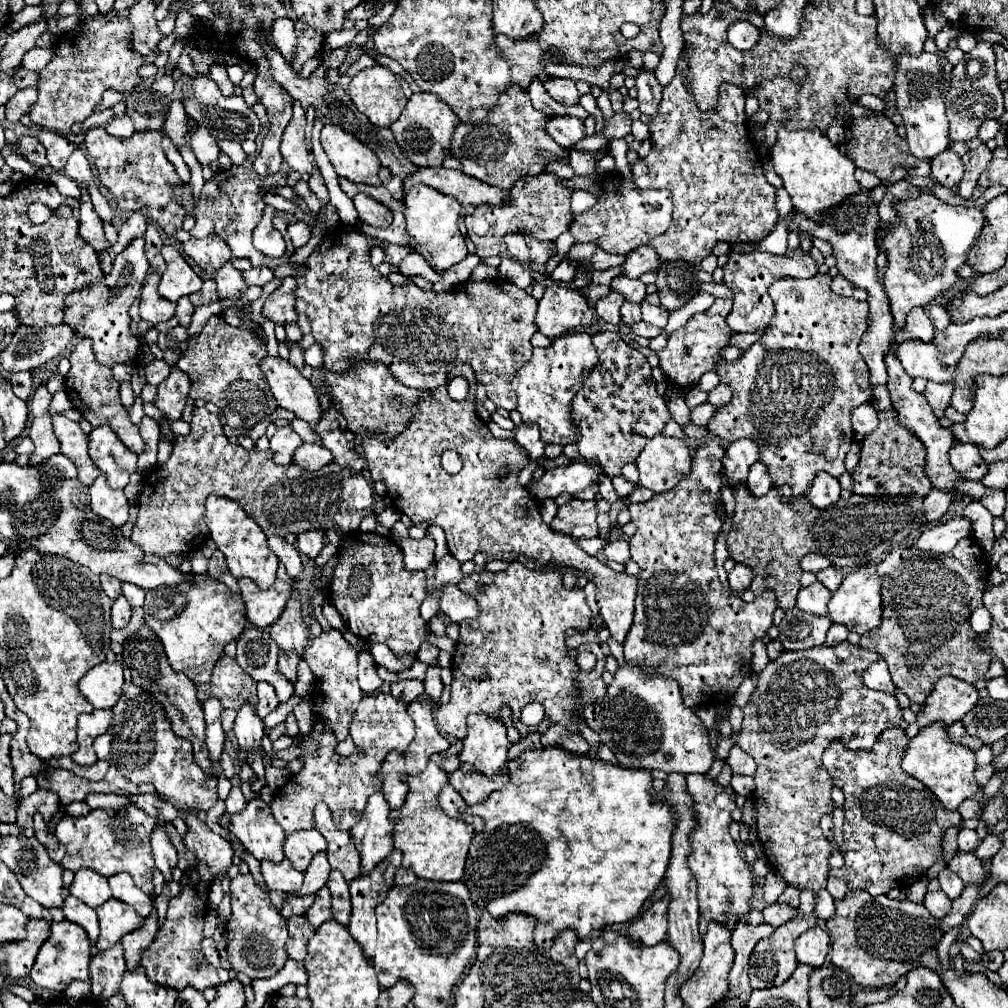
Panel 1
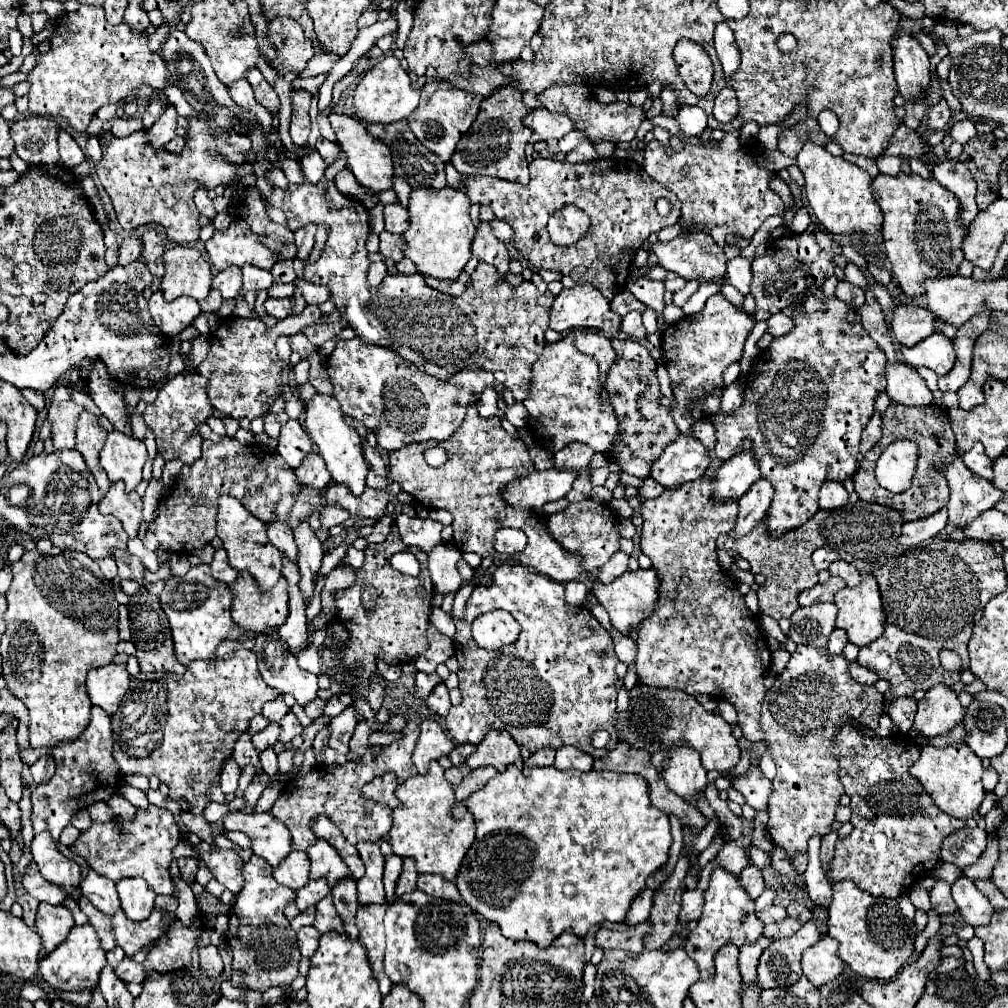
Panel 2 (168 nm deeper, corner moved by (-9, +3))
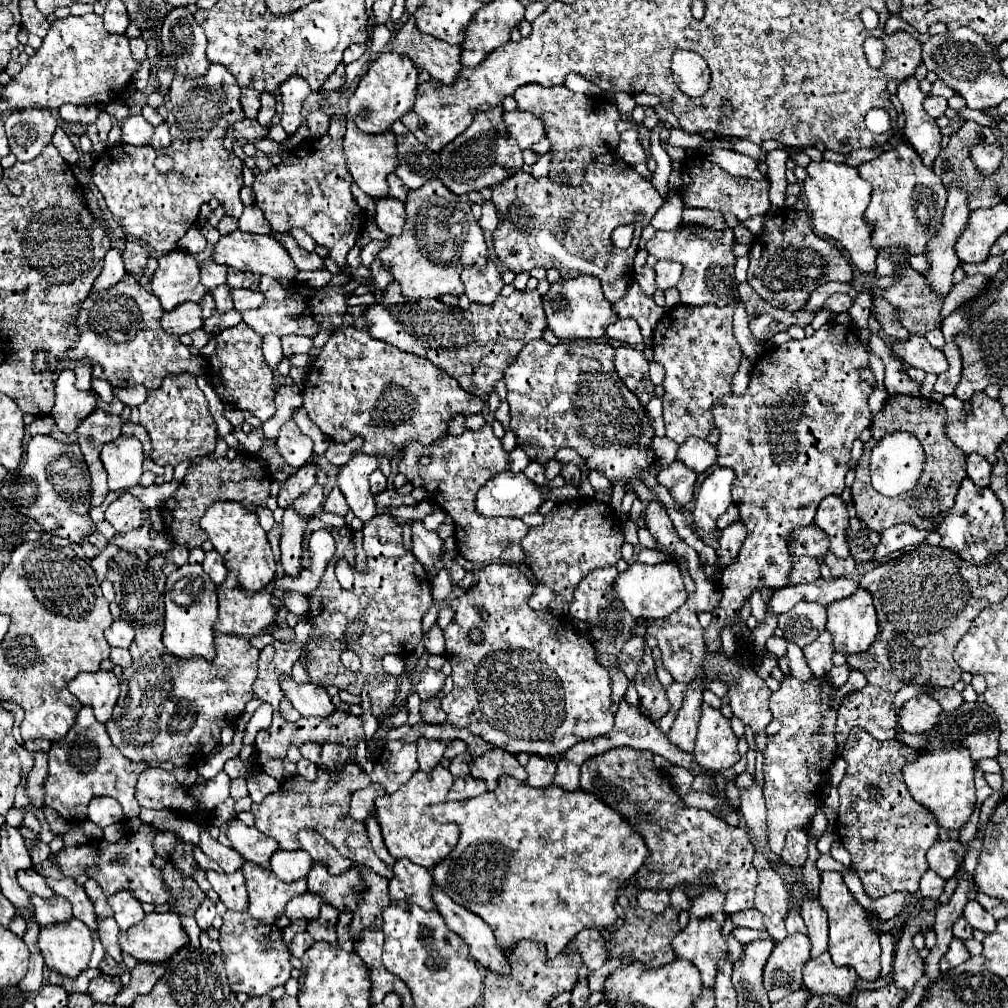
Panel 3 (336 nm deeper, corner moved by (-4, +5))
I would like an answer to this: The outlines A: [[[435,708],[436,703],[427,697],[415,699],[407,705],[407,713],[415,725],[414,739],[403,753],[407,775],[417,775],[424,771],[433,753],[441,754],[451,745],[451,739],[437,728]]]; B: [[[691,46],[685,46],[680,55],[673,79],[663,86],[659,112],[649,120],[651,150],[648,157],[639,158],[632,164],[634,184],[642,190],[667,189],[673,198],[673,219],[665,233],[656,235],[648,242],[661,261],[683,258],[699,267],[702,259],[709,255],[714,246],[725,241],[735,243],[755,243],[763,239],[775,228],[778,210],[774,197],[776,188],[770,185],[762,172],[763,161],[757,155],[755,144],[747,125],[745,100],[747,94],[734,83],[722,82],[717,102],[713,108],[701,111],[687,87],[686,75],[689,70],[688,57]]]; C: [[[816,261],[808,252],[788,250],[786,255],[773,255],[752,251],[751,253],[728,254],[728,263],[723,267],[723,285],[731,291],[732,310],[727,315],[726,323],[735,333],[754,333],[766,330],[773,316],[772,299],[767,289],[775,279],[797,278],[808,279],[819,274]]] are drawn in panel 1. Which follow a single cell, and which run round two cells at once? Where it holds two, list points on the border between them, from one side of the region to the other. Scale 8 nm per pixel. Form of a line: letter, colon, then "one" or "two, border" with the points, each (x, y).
A: one
B: one
C: one

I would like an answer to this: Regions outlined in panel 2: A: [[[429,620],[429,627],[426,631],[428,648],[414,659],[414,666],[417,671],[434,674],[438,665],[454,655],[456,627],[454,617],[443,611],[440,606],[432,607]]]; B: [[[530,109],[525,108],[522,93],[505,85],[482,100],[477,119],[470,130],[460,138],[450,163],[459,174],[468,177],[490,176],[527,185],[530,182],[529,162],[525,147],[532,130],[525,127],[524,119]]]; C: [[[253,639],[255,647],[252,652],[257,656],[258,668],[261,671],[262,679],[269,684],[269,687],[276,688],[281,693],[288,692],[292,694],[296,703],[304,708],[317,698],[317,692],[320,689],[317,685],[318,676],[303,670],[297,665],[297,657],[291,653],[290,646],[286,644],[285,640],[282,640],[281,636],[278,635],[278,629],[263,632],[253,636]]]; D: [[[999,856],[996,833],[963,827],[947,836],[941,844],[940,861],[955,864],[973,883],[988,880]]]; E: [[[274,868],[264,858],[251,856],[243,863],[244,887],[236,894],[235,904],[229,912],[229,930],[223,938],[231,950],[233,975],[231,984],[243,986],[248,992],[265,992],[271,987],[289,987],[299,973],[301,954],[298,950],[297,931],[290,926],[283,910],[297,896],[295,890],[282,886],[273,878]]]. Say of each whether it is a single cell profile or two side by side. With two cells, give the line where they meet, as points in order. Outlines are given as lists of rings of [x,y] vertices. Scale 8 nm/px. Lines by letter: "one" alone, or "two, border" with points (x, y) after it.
A: two, border (430, 623), (442, 632), (453, 639)
B: one
C: one
D: two, border (988, 834), (985, 847), (980, 856), (973, 863), (962, 869)
E: one

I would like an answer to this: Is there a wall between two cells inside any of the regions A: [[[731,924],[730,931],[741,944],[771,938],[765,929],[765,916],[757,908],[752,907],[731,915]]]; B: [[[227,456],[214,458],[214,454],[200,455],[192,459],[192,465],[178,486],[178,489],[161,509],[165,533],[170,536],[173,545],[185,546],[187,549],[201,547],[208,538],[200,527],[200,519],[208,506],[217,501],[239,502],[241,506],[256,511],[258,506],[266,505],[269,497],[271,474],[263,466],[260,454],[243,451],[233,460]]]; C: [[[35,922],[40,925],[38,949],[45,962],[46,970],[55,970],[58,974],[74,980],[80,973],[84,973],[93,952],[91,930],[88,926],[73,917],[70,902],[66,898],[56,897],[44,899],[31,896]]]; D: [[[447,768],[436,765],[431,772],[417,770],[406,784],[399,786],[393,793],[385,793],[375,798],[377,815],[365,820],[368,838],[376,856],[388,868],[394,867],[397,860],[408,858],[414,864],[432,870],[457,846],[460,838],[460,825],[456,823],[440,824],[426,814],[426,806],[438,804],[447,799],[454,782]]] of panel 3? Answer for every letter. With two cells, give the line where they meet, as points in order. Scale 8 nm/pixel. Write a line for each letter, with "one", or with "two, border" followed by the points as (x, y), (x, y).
A: two, border (732, 926), (748, 927), (764, 929)
B: one
C: two, border (72, 916), (69, 921), (64, 923), (41, 927)
D: two, border (375, 817), (385, 848), (396, 860)

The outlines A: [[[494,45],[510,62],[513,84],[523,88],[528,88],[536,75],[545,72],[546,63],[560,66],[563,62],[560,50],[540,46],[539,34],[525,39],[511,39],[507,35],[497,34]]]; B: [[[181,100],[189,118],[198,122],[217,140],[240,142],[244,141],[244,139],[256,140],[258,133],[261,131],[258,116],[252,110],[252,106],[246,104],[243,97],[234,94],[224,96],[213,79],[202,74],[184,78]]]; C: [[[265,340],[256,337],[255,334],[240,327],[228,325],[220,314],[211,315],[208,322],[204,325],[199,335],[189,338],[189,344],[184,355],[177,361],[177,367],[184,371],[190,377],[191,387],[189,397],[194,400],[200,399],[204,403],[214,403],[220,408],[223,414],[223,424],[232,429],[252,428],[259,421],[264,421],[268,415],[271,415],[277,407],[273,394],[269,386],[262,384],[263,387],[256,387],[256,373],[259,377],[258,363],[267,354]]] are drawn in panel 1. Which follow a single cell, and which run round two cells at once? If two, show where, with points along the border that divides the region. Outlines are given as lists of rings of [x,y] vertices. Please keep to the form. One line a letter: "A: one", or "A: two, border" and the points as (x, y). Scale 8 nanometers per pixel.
A: one
B: one
C: one

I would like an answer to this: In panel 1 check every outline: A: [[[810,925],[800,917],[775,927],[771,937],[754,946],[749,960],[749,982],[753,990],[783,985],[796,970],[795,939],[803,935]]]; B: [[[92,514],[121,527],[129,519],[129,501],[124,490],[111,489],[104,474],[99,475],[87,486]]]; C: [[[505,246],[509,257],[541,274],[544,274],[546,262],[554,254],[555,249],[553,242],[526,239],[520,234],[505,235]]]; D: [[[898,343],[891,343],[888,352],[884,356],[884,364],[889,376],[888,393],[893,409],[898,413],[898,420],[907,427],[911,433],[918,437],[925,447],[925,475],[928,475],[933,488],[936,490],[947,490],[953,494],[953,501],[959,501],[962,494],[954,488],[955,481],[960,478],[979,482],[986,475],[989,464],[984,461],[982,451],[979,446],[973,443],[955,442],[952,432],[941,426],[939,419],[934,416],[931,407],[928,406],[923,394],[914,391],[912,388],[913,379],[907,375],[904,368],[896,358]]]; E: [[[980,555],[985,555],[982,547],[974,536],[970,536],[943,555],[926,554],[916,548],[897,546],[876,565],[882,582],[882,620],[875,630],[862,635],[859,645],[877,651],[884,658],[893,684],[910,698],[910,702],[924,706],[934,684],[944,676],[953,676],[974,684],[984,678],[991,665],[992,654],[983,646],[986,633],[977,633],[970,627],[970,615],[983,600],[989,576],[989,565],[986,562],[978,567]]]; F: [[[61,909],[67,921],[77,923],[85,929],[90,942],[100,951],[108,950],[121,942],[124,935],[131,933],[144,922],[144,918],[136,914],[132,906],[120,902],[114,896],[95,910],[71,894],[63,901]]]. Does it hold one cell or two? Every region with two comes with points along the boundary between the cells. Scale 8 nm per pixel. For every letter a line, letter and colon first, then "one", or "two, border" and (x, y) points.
A: one
B: one
C: two, border (526, 239), (528, 253), (531, 267)
D: two, border (954, 441), (947, 451), (948, 462), (961, 477)
E: one
F: two, border (95, 910), (98, 919), (98, 935), (95, 943)

